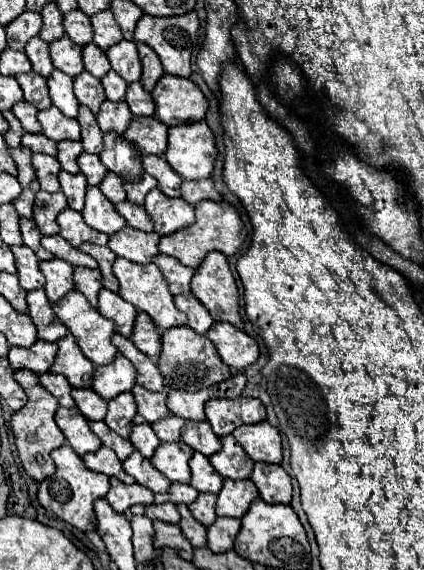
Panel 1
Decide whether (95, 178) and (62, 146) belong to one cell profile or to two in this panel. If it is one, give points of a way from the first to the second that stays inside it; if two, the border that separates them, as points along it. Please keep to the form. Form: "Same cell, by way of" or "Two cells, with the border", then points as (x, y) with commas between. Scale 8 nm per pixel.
Two cells, with the border (80, 172), (79, 166), (77, 165), (77, 159), (84, 150)

